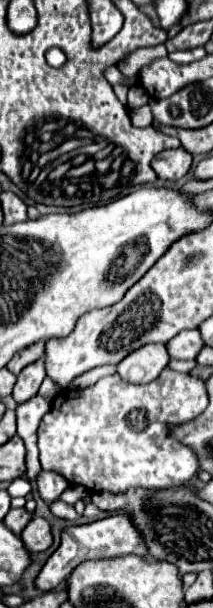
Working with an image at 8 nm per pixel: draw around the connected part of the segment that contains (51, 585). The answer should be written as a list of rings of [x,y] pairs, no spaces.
[[[128,511],[118,513],[118,515],[110,515],[106,519],[98,519],[92,523],[84,523],[84,525],[70,525],[66,529],[62,529],[62,539],[58,549],[48,557],[48,561],[44,563],[42,571],[38,573],[34,585],[36,589],[44,591],[54,591],[62,585],[62,581],[76,569],[76,565],[80,565],[82,561],[98,561],[98,559],[116,559],[116,557],[124,557],[124,555],[138,555],[142,559],[148,559],[148,551],[146,551],[146,543],[140,535],[140,529],[132,523],[132,517],[128,515]]]

